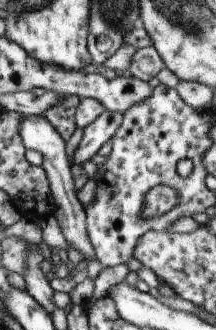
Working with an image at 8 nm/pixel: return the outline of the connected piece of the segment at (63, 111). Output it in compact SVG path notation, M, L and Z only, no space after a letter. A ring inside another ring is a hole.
M62 95L57 104L53 104L49 110L39 114L53 125L65 141L70 139L76 129L75 113L80 99L77 95Z

